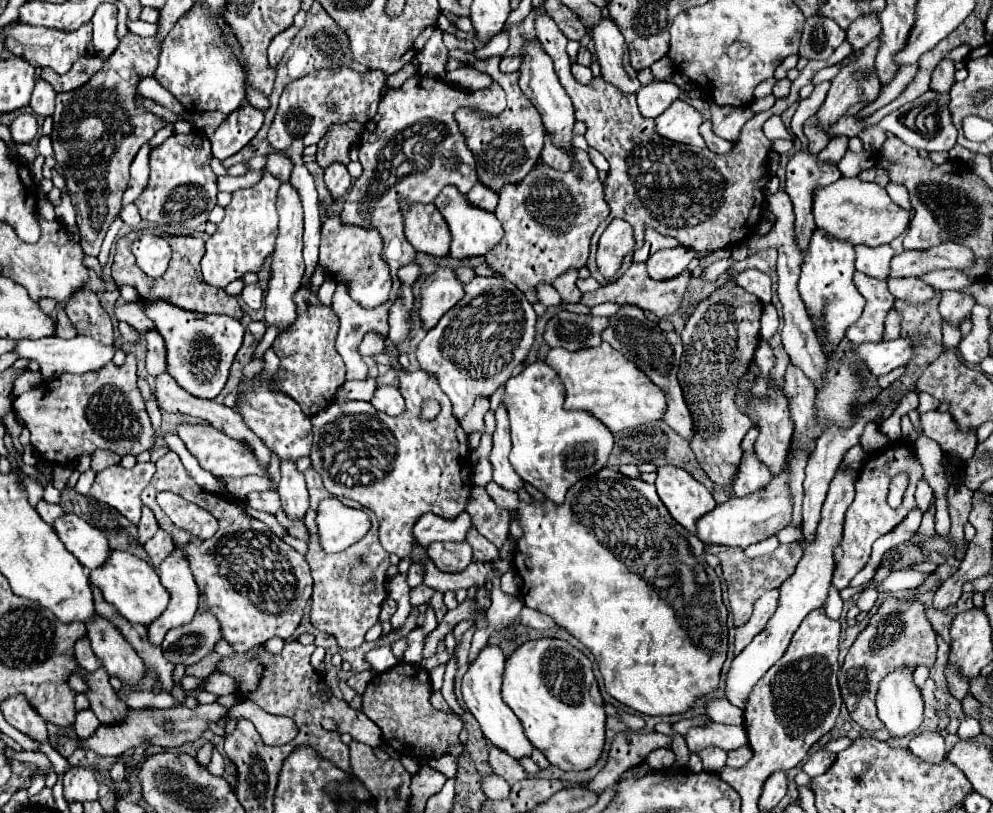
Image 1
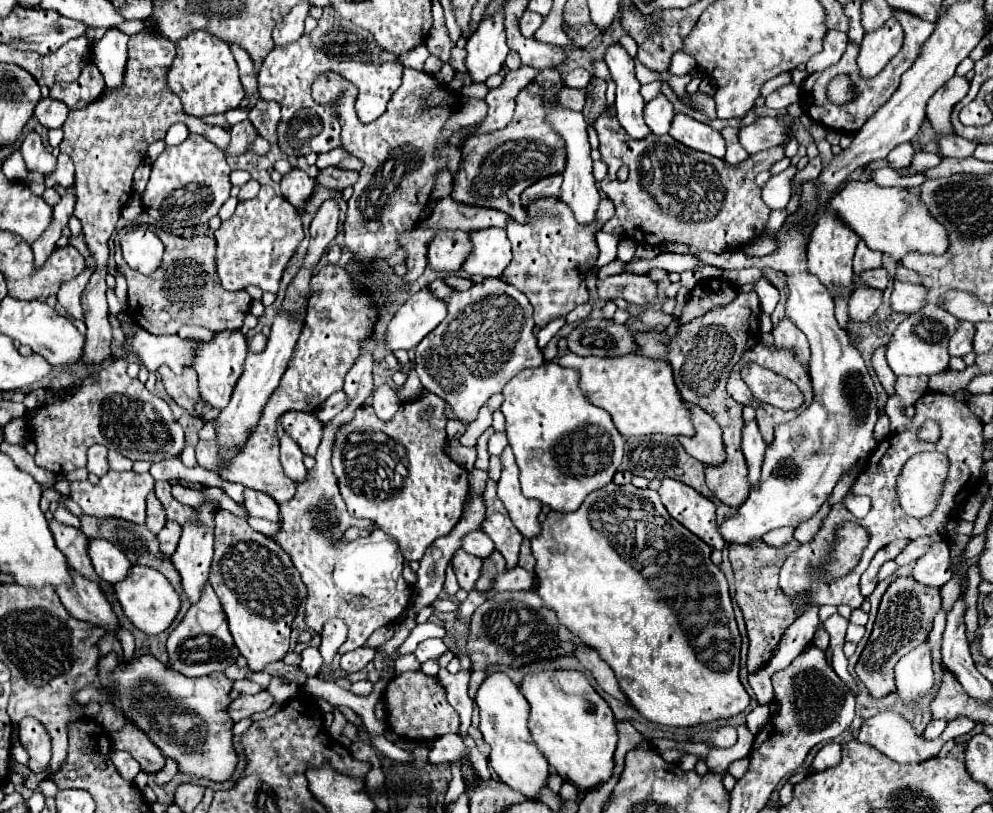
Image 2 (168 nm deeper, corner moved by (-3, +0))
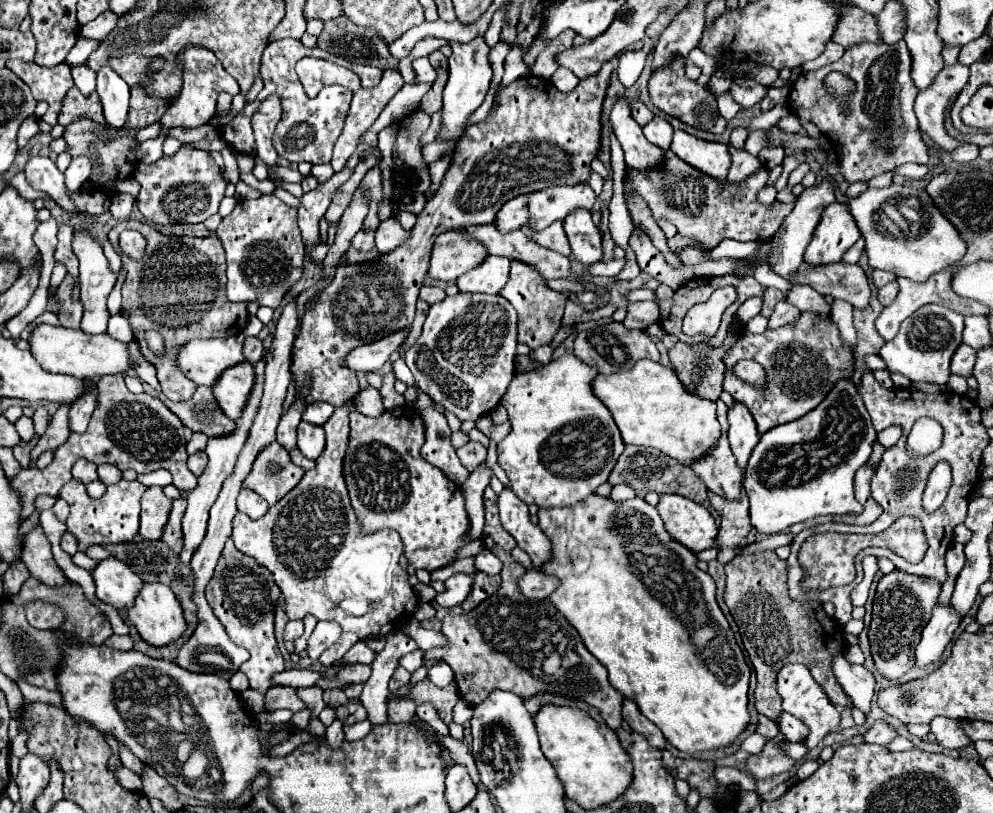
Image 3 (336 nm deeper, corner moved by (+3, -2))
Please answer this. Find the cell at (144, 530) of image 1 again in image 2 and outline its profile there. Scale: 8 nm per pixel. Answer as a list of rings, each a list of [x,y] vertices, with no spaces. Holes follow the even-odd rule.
[[[154,492],[148,494],[148,500],[146,500],[146,502],[148,502],[148,518],[146,518],[146,526],[148,526],[150,532],[158,534],[158,532],[164,528],[164,524],[166,524],[166,510],[164,510],[162,502],[158,502],[158,498],[156,498]]]

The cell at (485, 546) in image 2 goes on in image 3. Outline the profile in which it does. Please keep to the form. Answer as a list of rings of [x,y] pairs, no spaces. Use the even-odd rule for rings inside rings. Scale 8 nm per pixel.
[[[484,548],[480,554],[472,556],[472,560],[474,560],[476,570],[482,570],[486,574],[498,574],[502,568],[502,562],[488,548]]]

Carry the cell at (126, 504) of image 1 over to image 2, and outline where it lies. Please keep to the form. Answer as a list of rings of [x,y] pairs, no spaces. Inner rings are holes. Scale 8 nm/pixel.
[[[110,470],[100,478],[98,484],[90,484],[88,480],[70,482],[70,498],[80,504],[84,514],[94,518],[122,518],[134,524],[144,524],[146,519],[146,497],[148,490],[154,488],[154,478],[136,472],[114,472]]]

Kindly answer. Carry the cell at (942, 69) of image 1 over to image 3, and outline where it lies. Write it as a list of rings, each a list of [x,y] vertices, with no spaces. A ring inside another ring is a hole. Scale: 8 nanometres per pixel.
[[[954,64],[948,68],[942,68],[942,72],[936,76],[936,80],[918,94],[914,102],[914,112],[918,116],[920,130],[930,136],[930,140],[940,146],[942,150],[952,152],[954,148],[966,144],[964,140],[958,140],[948,134],[944,126],[944,114],[954,96],[962,92],[962,88],[968,82],[968,66]]]

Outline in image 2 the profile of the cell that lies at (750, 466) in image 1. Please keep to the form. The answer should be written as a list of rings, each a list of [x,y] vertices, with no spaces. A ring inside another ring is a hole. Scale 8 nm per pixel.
[[[756,420],[746,422],[742,428],[742,454],[748,464],[750,484],[758,482],[758,476],[762,470],[762,460],[764,460],[764,450],[766,450],[766,442],[762,440],[762,434],[756,426]]]

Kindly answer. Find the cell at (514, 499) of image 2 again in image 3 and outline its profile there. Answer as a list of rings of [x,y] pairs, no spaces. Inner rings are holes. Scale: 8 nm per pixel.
[[[510,486],[498,494],[498,508],[502,526],[516,538],[518,546],[530,554],[534,568],[540,568],[546,560],[550,560],[550,540],[530,522],[528,504],[524,504]]]

